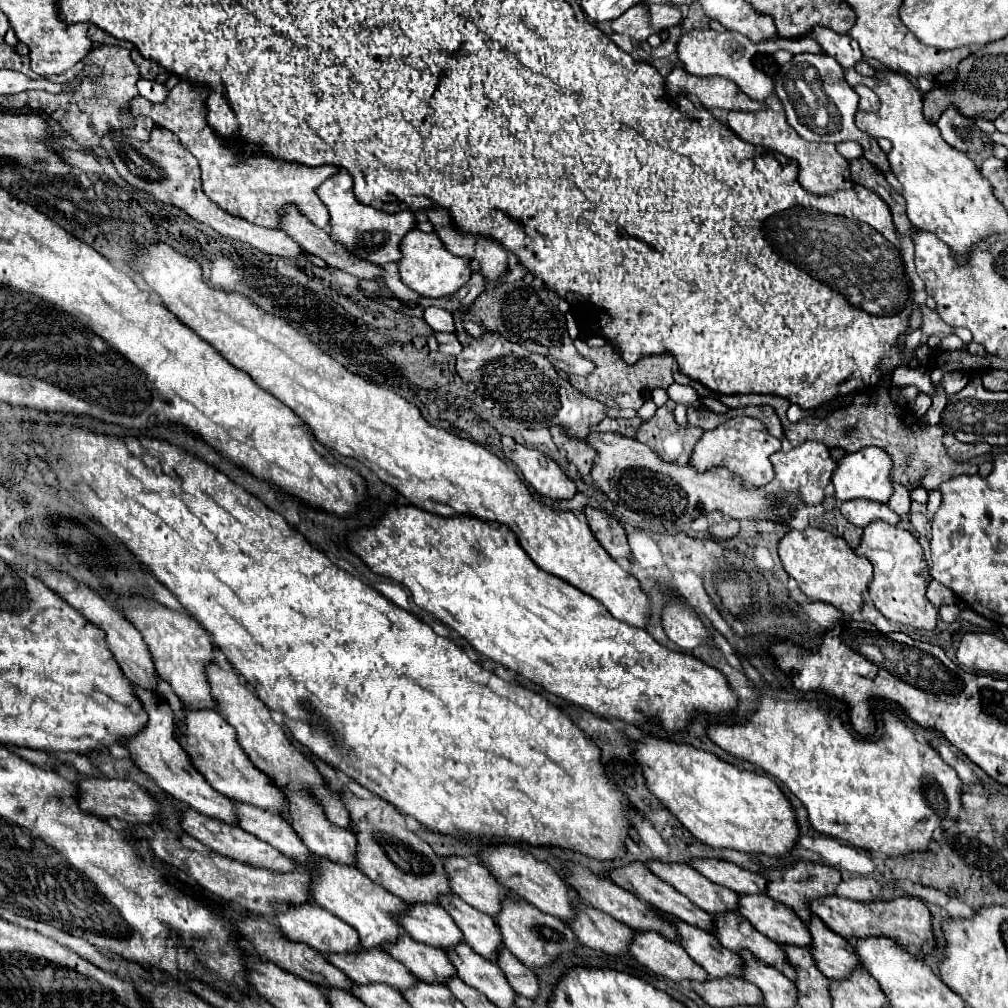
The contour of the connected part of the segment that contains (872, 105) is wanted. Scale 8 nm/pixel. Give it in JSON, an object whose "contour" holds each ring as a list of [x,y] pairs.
{"contour":[[[856,86],[854,90],[860,96],[860,110],[878,110],[878,98],[876,98],[876,94],[870,88]]]}

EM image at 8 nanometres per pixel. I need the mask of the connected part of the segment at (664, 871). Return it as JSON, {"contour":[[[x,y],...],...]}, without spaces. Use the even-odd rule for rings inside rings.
{"contour":[[[650,862],[648,868],[662,878],[664,882],[672,884],[678,892],[682,892],[690,902],[698,908],[706,910],[708,914],[726,914],[726,912],[740,912],[738,908],[738,894],[726,890],[724,886],[714,886],[706,876],[686,864],[662,864]]]}

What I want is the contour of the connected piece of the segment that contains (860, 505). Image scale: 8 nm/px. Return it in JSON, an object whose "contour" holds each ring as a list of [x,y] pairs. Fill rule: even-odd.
{"contour":[[[848,500],[846,502],[846,518],[860,528],[870,524],[872,520],[884,520],[888,524],[898,524],[900,516],[888,508],[888,504],[874,500]]]}

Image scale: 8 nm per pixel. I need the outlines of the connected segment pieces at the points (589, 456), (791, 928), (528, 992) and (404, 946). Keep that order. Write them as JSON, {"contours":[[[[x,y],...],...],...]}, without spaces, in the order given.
{"contours":[[[[550,428],[550,434],[552,434],[552,440],[554,444],[566,452],[566,460],[572,462],[578,472],[580,472],[580,478],[584,482],[590,482],[588,474],[590,474],[590,466],[594,462],[594,450],[590,450],[590,446],[586,446],[584,440],[572,440],[572,438],[566,438],[566,434],[562,434],[562,428]]],[[[766,894],[740,896],[742,916],[764,936],[778,944],[794,944],[800,948],[812,948],[812,936],[808,926],[786,904],[780,904]]],[[[508,948],[500,950],[500,958],[496,960],[496,964],[504,970],[510,986],[520,996],[526,996],[530,1000],[534,1000],[538,996],[538,978],[536,978],[536,972],[530,970],[528,966],[524,966]]],[[[408,934],[402,936],[402,942],[398,942],[398,946],[390,946],[388,954],[402,962],[418,980],[428,984],[446,984],[456,976],[456,968],[444,950],[422,946]]]]}

